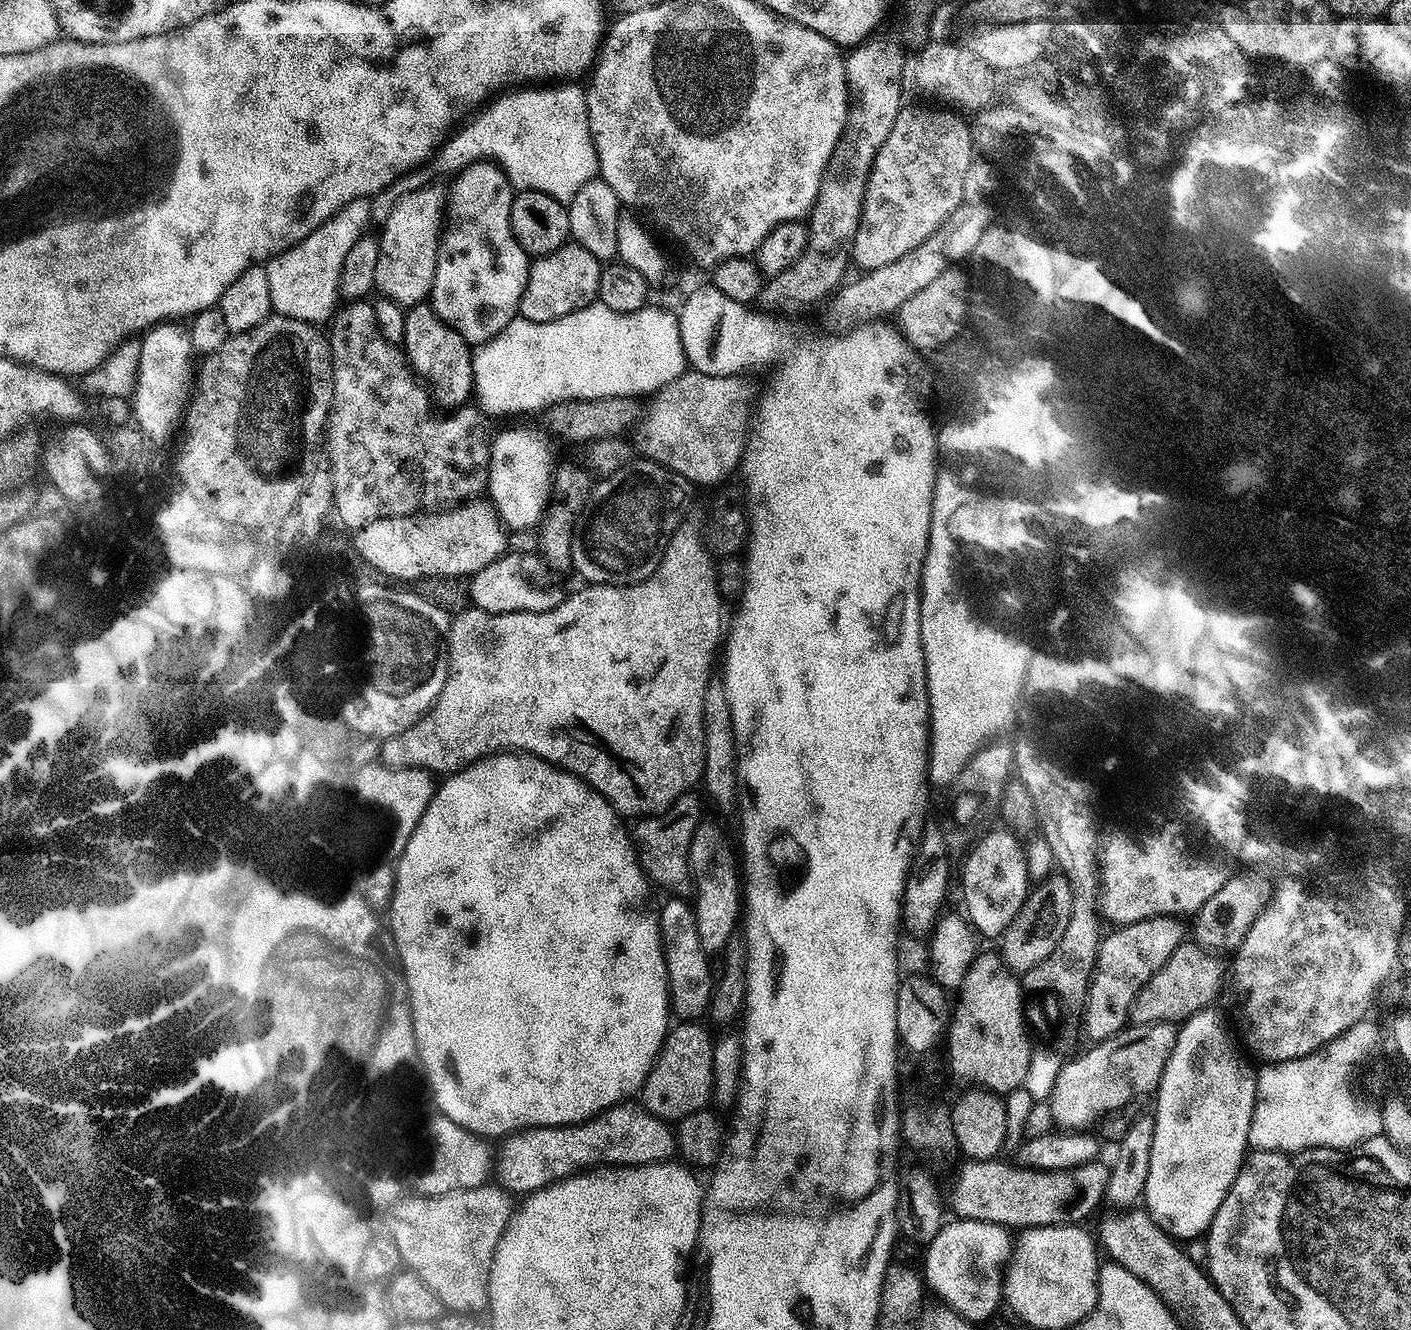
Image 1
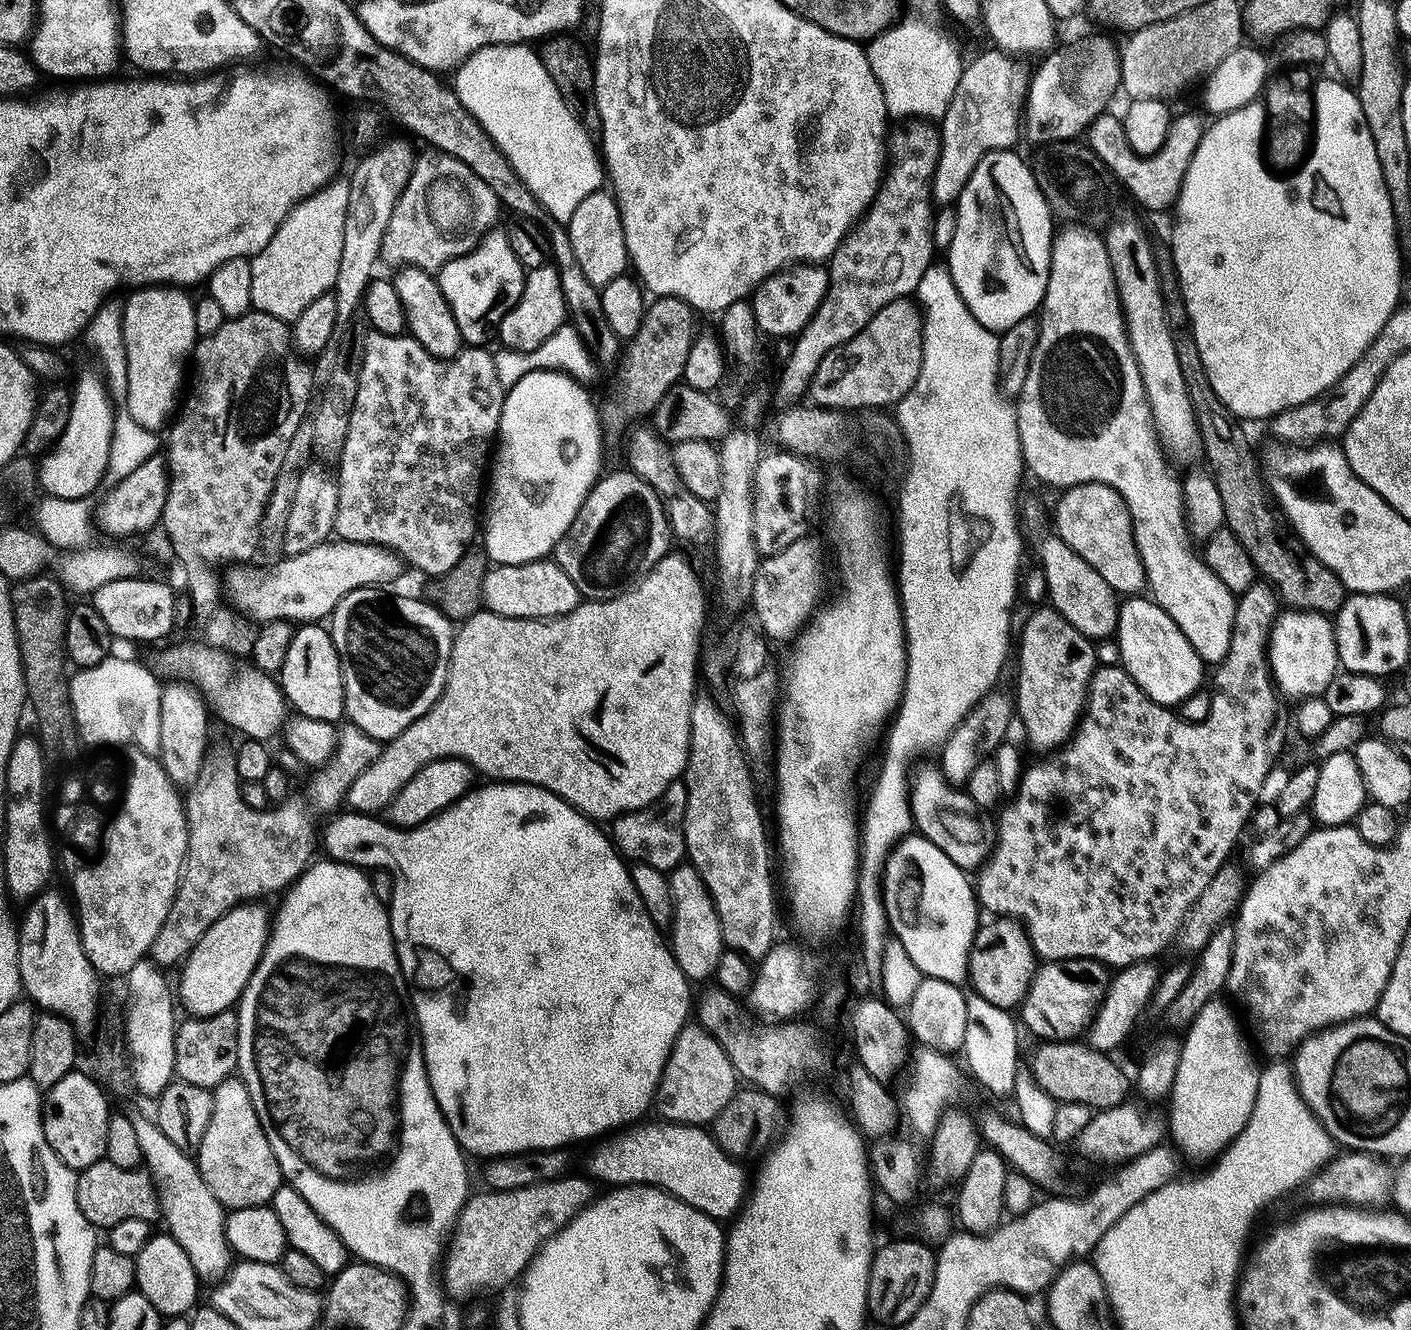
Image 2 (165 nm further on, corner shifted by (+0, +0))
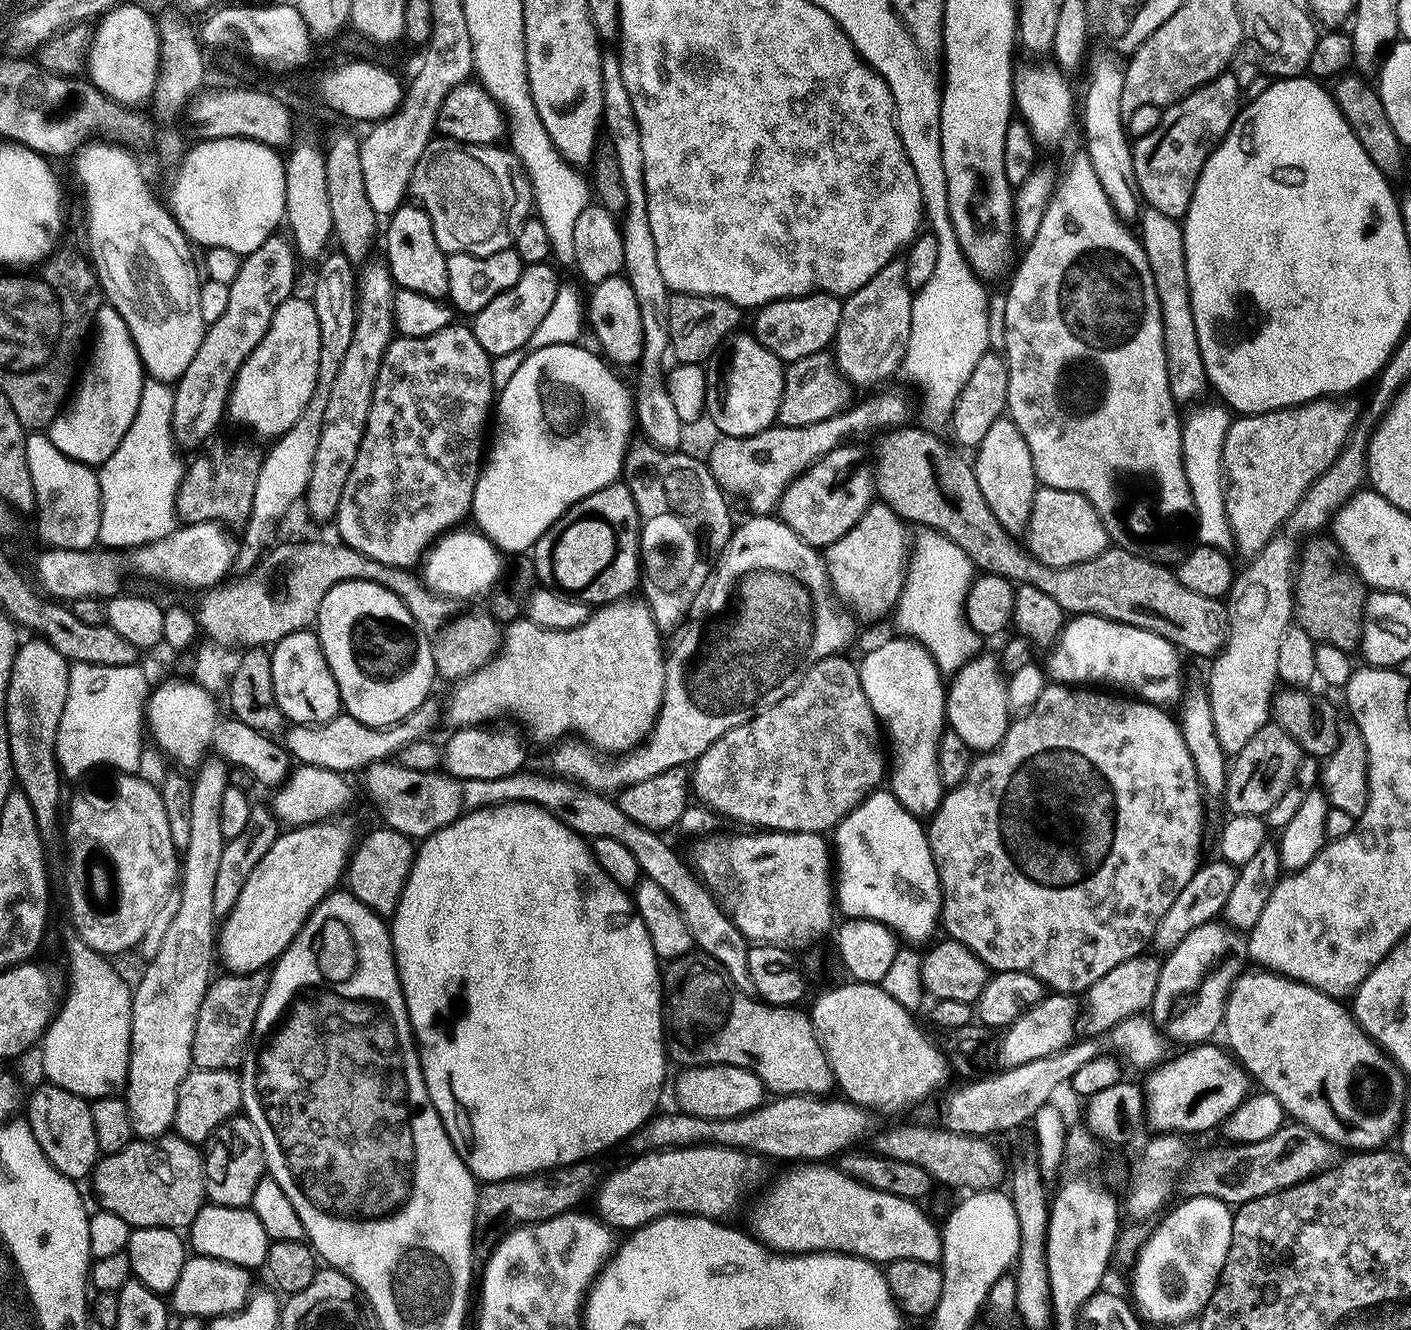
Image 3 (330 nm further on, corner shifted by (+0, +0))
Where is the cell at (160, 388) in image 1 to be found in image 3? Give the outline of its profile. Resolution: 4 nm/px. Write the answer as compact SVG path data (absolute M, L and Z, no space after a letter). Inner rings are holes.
M99 141L81 145L73 159L86 204L90 262L99 278L105 301L118 310L130 330L145 373L151 379L172 384L180 379L186 366L190 366L190 358L198 354L198 346L202 346L204 337L206 325L198 299L202 283L198 260L192 257L189 238L178 226L171 211L152 196L142 168L131 153L133 151L115 142Z

